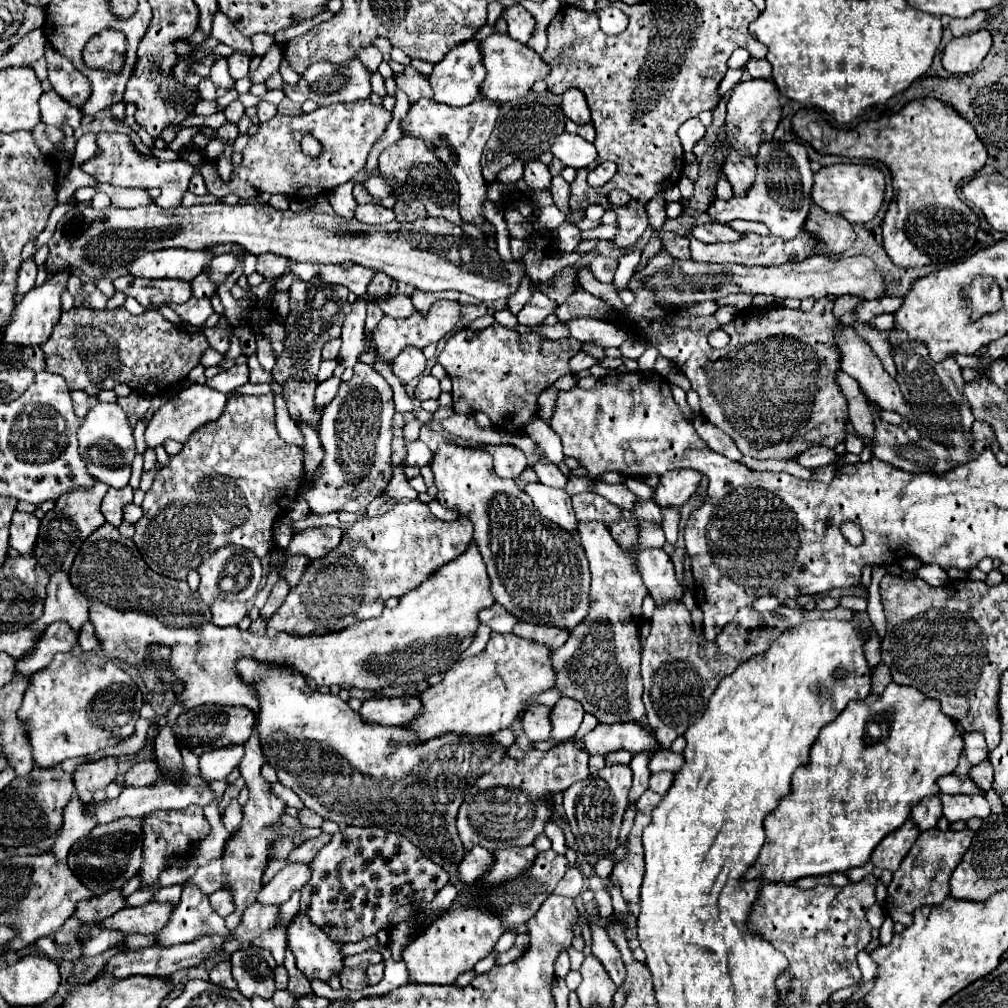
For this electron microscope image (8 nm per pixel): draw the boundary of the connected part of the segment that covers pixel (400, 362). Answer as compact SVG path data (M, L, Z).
M414 347L404 349L404 351L392 361L392 371L394 371L394 375L396 375L402 383L408 383L408 381L412 381L414 377L422 375L424 367L426 367L426 357L422 355L420 349L414 349Z

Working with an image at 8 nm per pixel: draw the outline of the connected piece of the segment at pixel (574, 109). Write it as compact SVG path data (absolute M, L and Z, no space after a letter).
M568 89L562 95L562 111L568 119L572 119L578 125L590 121L590 109L588 109L586 97L584 97L584 93L580 93L580 89Z

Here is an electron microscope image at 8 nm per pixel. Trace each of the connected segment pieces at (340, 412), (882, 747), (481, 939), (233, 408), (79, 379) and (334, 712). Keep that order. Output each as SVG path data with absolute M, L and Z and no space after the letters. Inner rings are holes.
M356 363L354 365L354 377L350 381L342 381L338 395L324 407L322 421L320 421L320 441L324 449L324 459L322 459L322 475L316 479L316 483L310 489L300 491L300 497L308 501L310 513L322 515L322 513L332 513L332 511L342 511L348 501L358 499L362 503L362 509L380 493L388 487L392 479L392 415L394 415L394 401L392 401L392 389L388 381L372 367L366 363Z
M888 685L886 691L882 695L876 695L876 693L870 693L864 701L858 701L858 703L850 703L848 709L844 709L844 713L840 713L840 717L836 717L836 721L828 723L822 731L820 731L820 737L816 739L816 743L812 745L812 751L810 751L810 765L806 769L798 769L792 777L792 795L782 799L778 809L768 815L764 819L764 829L766 829L766 845L762 847L756 863L750 867L750 871L742 877L744 881L752 881L752 879L766 879L766 881L772 881L772 883L794 883L798 881L800 877L808 877L808 875L830 875L830 873L838 873L838 871L848 871L852 867L860 867L864 863L870 861L872 857L872 849L876 849L876 845L892 831L896 831L900 825L904 825L904 821L910 817L910 811L912 807L924 799L924 797L930 797L930 795L936 795L940 793L938 785L936 785L936 779L942 777L942 775L948 775L956 769L958 765L958 759L960 759L960 753L962 753L962 737L960 737L960 729L956 727L956 723L946 717L942 711L940 711L940 703L934 701L934 699L928 699L924 693L916 691L914 687L904 687L904 685Z
M472 901L472 903L452 903L448 911L434 919L416 939L408 943L402 953L404 963L410 971L412 983L436 983L452 985L456 977L464 971L470 971L480 959L492 953L496 941L506 931L502 925L500 913L496 913L490 901Z
M270 391L268 395L244 395L244 397L230 397L228 399L228 405L224 409L224 413L216 419L216 421L210 421L208 425L202 425L200 429L196 429L196 433L192 433L192 437L188 437L188 443L184 443L182 451L176 453L176 455L170 455L168 459L168 465L162 467L156 477L154 477L154 483L150 487L150 491L146 491L146 497L144 497L144 503L142 503L142 509L144 509L144 515L140 521L136 521L136 533L134 533L134 543L136 547L140 549L146 565L152 569L152 571L158 571L160 575L164 577L172 577L172 579L186 579L188 571L192 569L198 569L198 565L202 561L206 561L218 547L222 545L240 545L240 547L248 547L252 549L258 557L266 557L270 553L270 549L274 547L274 523L286 513L286 507L296 499L298 491L300 491L300 485L302 485L302 479L304 479L304 451L296 445L288 445L284 443L278 433L276 433L276 425L274 425L274 393Z
M72 307L68 313L62 313L52 337L44 343L44 355L46 371L62 375L70 391L80 389L96 397L118 383L126 383L132 391L140 389L154 395L166 391L174 379L184 379L200 363L200 353L206 347L208 343L202 333L182 335L180 329L156 311L132 315L124 307L112 311ZM178 371L182 375L174 375Z
M240 657L240 661L236 661L236 671L240 673L240 679L252 689L252 693L256 693L258 705L260 709L256 711L256 725L254 731L260 737L260 745L262 745L262 753L266 757L266 763L272 765L276 769L278 781L286 787L290 787L308 809L312 809L314 813L318 813L324 819L336 821L340 827L380 827L380 829L388 829L388 831L396 831L396 833L404 833L404 837L408 837L408 841L412 841L428 859L436 861L440 867L444 867L446 871L454 871L456 865L462 861L464 857L464 847L458 839L456 833L456 815L458 815L458 807L462 803L460 797L460 787L462 785L472 785L480 775L488 773L494 765L498 765L504 755L508 753L508 749L500 743L496 743L492 739L492 735L484 735L480 739L472 739L472 737L436 737L436 741L426 741L426 745L420 745L420 741L414 741L416 737L412 737L412 733L408 733L408 729L404 727L382 727L382 725L370 725L364 723L364 719L360 717L360 713L352 711L348 707L346 701L342 701L338 695L332 693L320 693L318 689L312 689L304 677L300 677L300 673L296 673L296 669L276 669L276 665L260 665L260 661L252 661L252 657Z

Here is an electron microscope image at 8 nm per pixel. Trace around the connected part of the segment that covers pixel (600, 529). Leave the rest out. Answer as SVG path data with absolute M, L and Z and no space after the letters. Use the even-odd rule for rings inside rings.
M578 523L580 543L590 561L590 613L572 629L568 641L552 651L552 665L558 673L556 689L578 699L600 723L644 719L640 681L640 617L642 599L648 593L636 569L634 555L624 551L604 523Z

